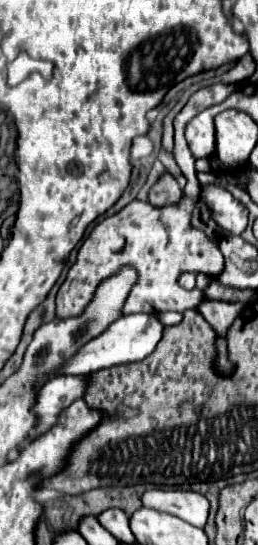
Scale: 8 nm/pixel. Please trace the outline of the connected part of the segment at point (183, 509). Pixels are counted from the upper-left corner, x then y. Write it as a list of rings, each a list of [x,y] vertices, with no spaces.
[[[159,485],[146,490],[140,497],[148,509],[164,511],[194,527],[204,527],[208,519],[208,499],[194,491],[180,491],[178,486]]]

